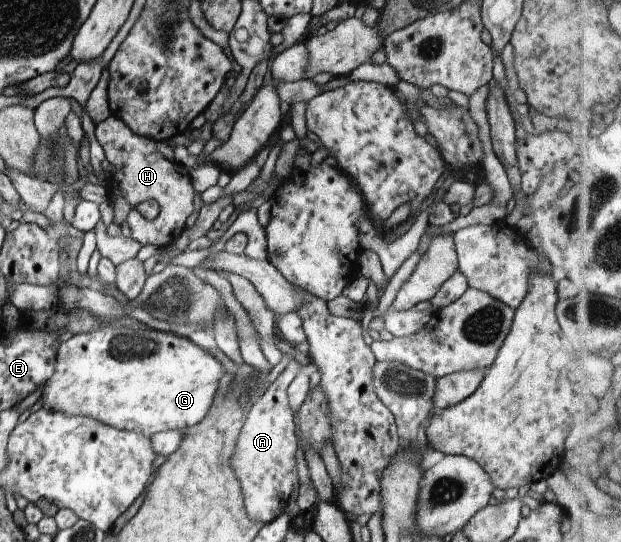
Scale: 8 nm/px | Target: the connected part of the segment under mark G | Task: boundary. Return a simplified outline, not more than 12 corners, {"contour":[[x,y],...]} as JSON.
{"contour":[[189,338],[63,341],[42,408],[144,436],[198,424],[228,379]]}

